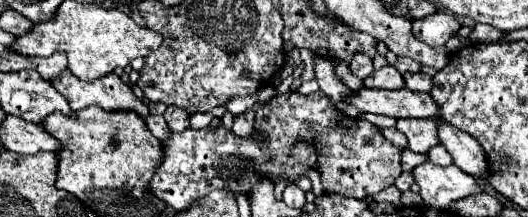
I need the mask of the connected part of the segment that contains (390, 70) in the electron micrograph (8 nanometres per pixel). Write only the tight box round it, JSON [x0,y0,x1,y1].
[363,65,403,89]

